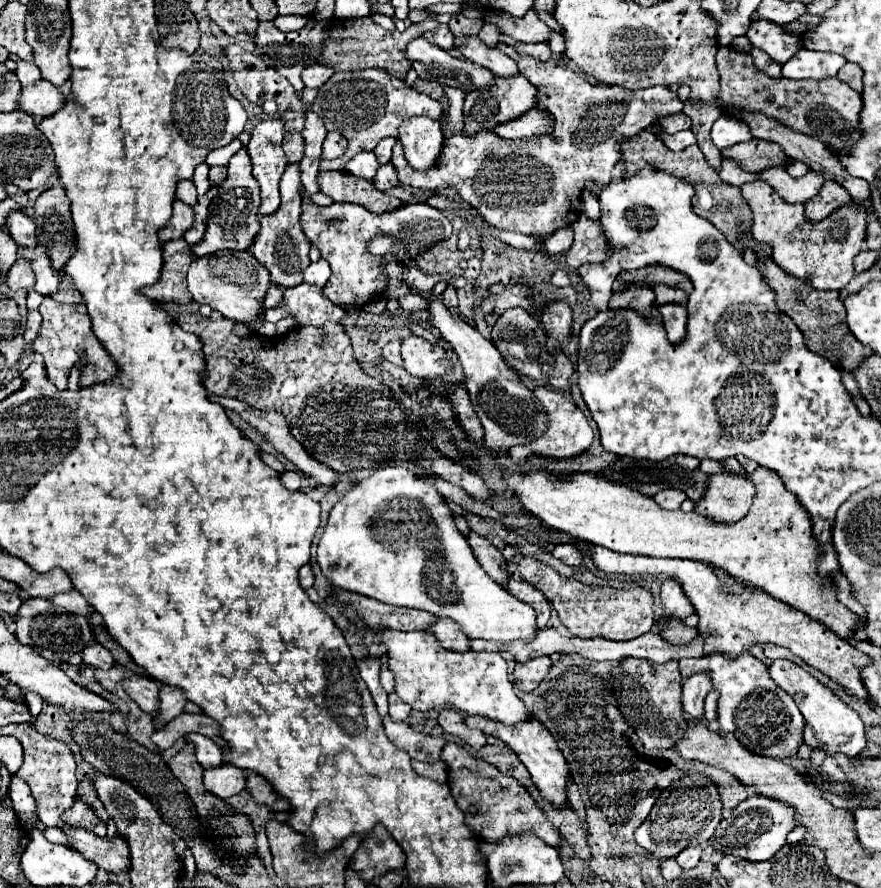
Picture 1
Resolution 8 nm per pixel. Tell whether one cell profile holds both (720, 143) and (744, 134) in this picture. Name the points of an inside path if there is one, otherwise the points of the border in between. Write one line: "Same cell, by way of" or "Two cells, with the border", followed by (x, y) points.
Same cell, by way of (730, 135)

